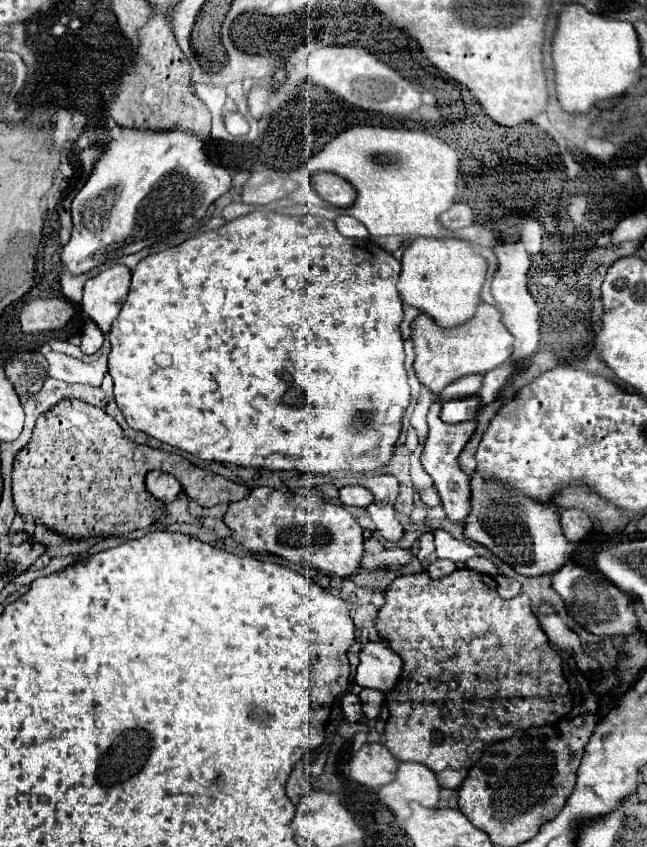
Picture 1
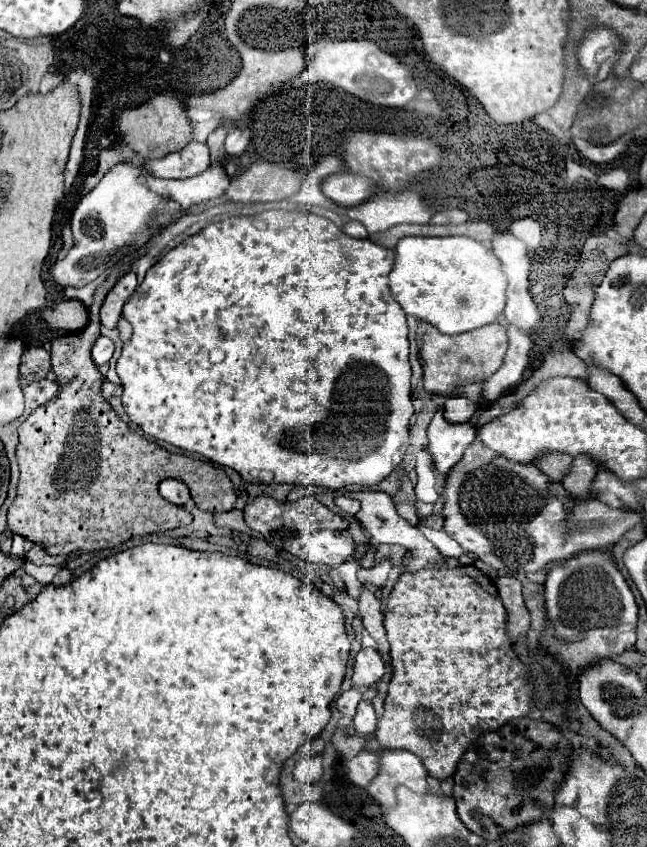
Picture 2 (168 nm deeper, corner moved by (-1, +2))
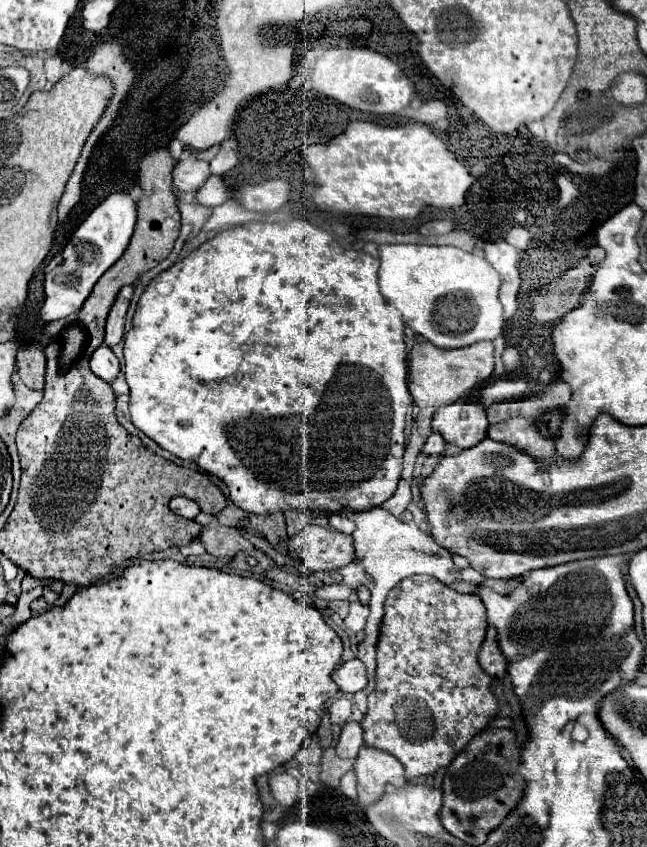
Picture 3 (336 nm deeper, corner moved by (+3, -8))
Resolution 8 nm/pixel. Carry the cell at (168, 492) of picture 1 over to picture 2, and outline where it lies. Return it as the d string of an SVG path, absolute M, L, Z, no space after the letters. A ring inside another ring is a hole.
M162 479L158 489L160 489L160 495L174 505L184 505L190 499L188 487L178 479Z

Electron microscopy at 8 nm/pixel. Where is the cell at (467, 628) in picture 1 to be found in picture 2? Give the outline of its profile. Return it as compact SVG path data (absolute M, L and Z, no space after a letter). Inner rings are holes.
M474 565L440 569L440 571L434 567L428 567L428 569L414 571L414 573L406 571L400 575L400 579L396 581L394 589L390 591L390 595L386 599L386 609L384 609L384 629L386 629L386 637L390 643L390 657L392 657L392 679L390 679L390 687L388 687L388 697L384 701L384 715L378 719L378 729L374 733L378 743L382 745L382 749L406 749L406 751L418 755L422 759L422 763L426 765L428 773L432 777L444 781L456 773L458 761L466 753L466 747L470 747L480 735L484 735L488 731L496 731L512 719L530 715L530 711L534 709L534 683L528 675L530 667L524 665L520 661L520 657L516 655L514 639L508 633L506 619L508 619L508 613L496 593L496 585L492 583L492 579L488 575L484 575Z

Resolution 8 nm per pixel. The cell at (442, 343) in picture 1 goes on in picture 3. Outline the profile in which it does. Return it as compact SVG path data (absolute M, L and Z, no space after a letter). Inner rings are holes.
M416 337L416 343L408 353L408 389L418 407L442 407L456 403L472 387L472 345L464 349L440 349L424 337Z

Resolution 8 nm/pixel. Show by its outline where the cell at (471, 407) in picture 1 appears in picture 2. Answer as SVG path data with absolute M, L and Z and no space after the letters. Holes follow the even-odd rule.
M464 395L448 397L446 403L444 403L444 419L450 421L450 423L466 423L466 421L470 421L474 411L476 411L474 403Z

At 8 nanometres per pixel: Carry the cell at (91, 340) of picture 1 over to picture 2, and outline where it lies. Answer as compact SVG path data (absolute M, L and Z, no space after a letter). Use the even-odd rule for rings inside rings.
M100 335L100 337L96 339L94 347L92 347L92 361L94 361L96 365L108 363L110 357L112 357L112 353L114 353L114 343L112 343L108 337Z

